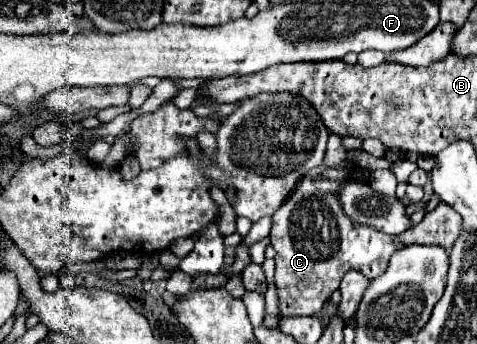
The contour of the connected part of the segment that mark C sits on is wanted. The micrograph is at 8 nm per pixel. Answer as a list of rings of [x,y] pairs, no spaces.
[[[306,174],[272,216],[280,314],[314,316],[322,310],[328,296],[338,290],[340,280],[348,270],[358,270],[372,280],[386,270],[388,254],[392,254],[392,250],[408,244],[440,244],[444,250],[450,250],[452,242],[460,236],[460,214],[444,202],[430,210],[420,224],[398,236],[388,236],[372,226],[356,224],[344,214],[338,200],[338,192],[346,182],[358,180],[354,176],[346,180],[330,180],[320,174]]]

